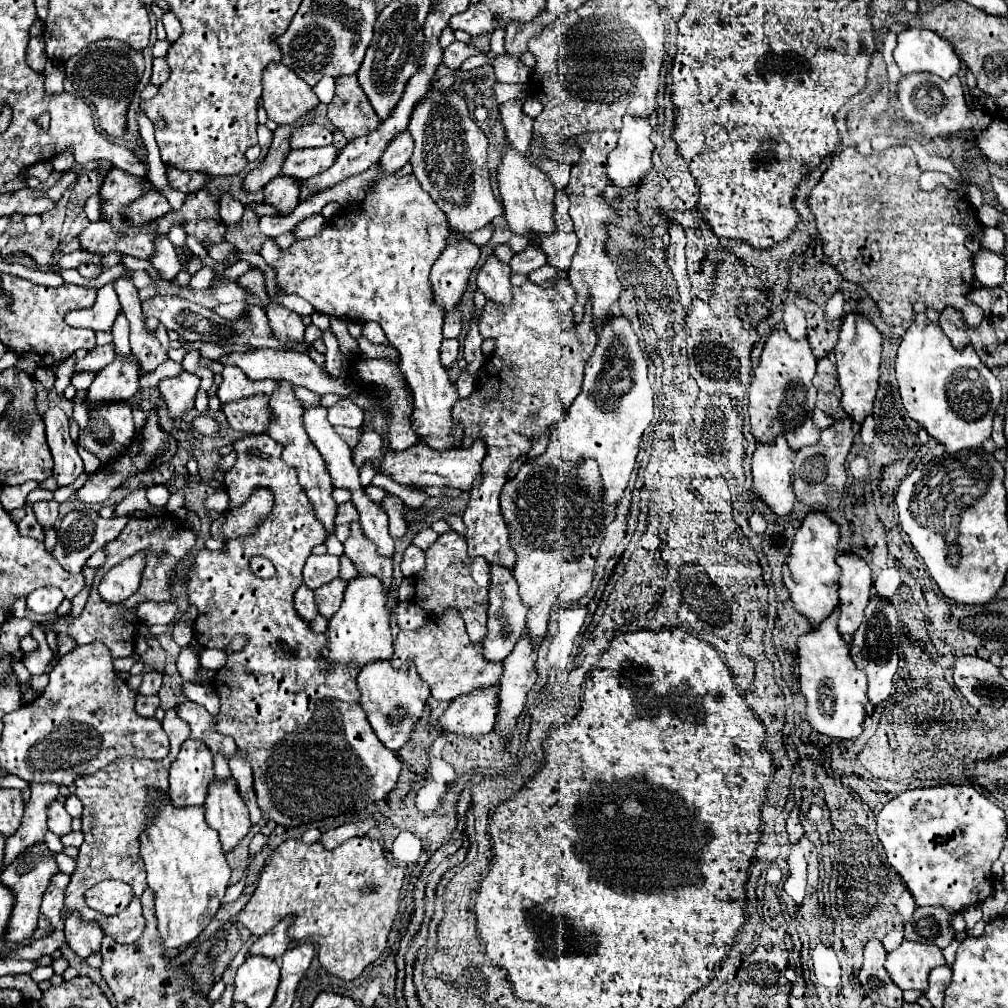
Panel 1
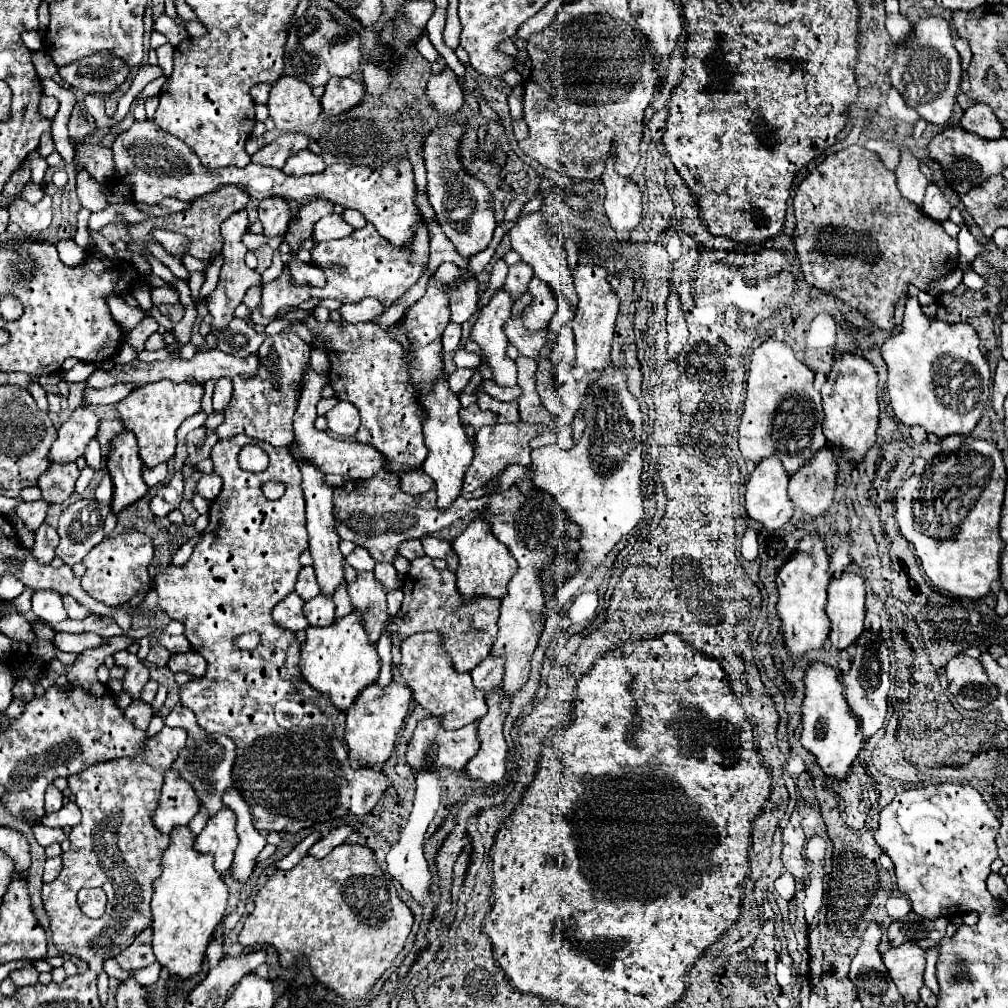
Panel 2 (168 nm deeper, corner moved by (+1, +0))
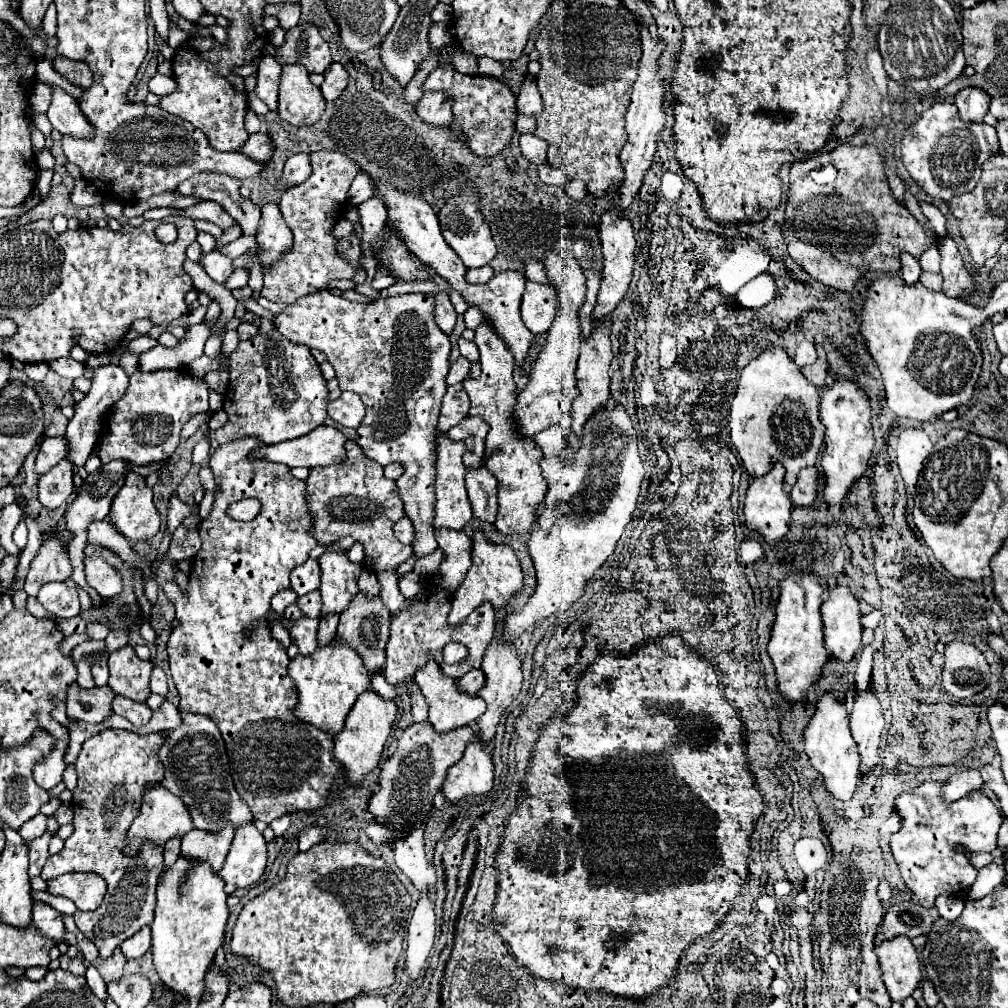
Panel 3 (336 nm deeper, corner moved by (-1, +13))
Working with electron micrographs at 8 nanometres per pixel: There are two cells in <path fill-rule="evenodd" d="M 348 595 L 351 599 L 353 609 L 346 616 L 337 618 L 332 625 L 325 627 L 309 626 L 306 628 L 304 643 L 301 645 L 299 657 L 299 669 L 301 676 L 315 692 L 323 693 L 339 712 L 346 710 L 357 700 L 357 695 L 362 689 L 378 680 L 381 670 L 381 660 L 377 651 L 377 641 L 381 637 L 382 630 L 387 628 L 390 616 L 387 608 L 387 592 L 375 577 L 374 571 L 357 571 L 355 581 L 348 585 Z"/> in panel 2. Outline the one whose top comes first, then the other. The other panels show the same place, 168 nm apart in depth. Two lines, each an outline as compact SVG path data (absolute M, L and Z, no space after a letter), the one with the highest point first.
M357 571L355 581L348 585L348 595L353 608L362 612L370 641L377 644L382 630L387 628L390 616L387 608L387 592L375 577L374 571Z
M353 608L346 616L337 618L332 625L309 626L305 630L306 641L301 645L299 657L301 676L315 692L327 696L339 712L346 712L362 689L377 682L381 670L377 644L370 641L362 612Z

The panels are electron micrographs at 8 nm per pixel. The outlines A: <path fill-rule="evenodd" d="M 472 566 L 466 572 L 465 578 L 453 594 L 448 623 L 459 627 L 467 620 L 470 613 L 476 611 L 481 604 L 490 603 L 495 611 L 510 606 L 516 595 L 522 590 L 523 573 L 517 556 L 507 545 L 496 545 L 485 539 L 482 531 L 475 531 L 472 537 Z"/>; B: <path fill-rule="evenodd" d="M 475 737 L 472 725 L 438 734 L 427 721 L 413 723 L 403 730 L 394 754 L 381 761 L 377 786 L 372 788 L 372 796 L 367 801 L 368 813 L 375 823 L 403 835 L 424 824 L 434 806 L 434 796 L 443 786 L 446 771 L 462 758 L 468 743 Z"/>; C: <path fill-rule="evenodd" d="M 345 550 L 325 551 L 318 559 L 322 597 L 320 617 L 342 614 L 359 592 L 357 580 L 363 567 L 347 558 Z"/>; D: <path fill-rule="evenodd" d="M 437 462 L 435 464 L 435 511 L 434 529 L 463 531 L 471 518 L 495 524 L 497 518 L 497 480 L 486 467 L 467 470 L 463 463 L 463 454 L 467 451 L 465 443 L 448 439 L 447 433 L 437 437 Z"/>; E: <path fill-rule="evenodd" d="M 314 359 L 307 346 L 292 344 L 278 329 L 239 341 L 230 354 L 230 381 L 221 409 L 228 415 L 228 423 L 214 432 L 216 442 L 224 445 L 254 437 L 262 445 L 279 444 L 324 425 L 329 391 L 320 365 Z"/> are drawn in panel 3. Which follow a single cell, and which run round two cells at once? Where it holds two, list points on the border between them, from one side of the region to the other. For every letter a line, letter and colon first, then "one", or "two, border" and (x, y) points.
A: one
B: one
C: one
D: two, border (467, 470), (464, 475), (464, 484), (467, 487), (467, 498), (470, 502), (473, 516)
E: one

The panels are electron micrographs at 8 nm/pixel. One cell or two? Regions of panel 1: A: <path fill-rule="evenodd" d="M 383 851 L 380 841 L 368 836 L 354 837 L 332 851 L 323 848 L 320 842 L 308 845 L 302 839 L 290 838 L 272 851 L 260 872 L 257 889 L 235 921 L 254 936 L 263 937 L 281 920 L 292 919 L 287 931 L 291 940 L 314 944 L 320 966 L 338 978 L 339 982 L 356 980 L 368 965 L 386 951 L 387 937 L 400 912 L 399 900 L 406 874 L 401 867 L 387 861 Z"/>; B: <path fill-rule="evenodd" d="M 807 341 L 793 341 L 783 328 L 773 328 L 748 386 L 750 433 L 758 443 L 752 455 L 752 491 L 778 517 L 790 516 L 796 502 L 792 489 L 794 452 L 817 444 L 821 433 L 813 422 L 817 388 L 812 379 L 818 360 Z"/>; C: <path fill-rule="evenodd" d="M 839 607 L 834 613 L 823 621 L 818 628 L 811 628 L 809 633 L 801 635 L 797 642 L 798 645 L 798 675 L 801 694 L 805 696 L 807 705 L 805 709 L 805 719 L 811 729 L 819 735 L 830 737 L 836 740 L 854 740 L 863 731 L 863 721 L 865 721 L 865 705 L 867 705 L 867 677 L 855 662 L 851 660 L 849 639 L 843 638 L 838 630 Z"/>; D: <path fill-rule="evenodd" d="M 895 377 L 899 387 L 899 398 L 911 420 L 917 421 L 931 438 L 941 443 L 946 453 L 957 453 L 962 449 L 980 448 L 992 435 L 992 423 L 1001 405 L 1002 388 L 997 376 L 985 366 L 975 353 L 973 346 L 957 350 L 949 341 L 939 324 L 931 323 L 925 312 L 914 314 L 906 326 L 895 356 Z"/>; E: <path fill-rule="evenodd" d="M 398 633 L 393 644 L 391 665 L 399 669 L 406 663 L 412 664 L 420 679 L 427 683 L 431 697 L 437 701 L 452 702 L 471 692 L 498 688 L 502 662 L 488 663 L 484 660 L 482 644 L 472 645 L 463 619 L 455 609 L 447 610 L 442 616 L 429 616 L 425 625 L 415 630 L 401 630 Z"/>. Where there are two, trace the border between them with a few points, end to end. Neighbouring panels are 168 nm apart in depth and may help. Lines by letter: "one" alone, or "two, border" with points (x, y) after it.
A: one
B: two, border (758, 444), (771, 444), (781, 436), (793, 452)
C: one
D: one
E: one

